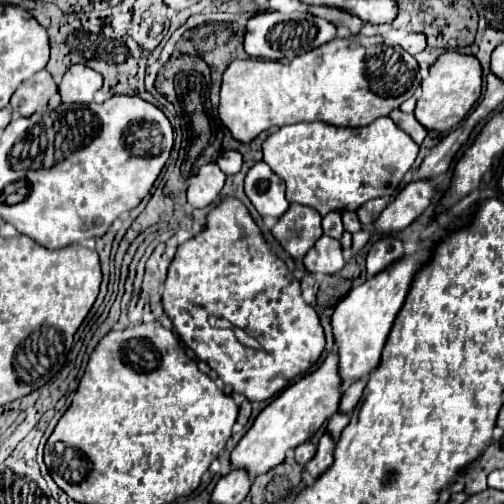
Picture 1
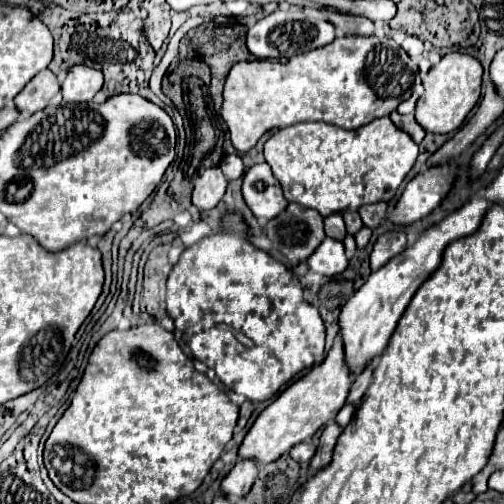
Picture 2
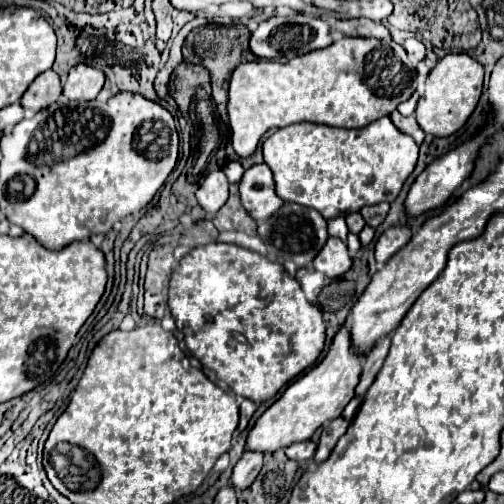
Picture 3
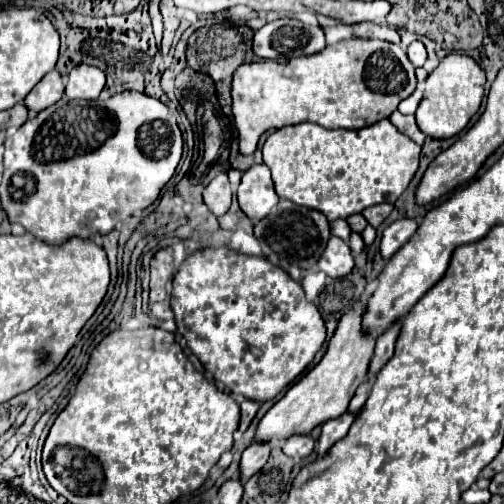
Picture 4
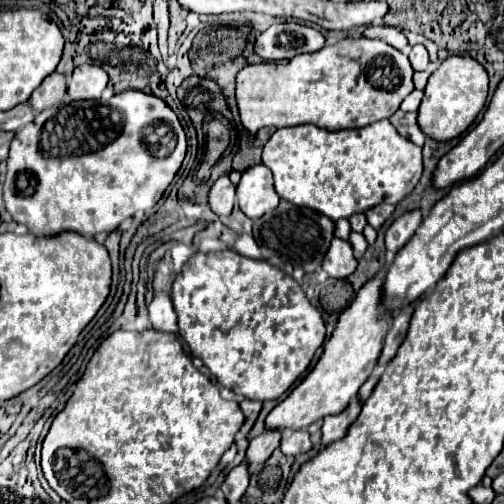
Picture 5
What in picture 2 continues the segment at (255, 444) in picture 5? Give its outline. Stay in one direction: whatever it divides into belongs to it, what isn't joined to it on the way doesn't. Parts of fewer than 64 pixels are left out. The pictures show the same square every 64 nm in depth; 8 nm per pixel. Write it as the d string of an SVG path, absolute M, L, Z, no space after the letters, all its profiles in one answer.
M238 460L230 470L230 474L222 480L220 492L230 500L242 498L250 492L256 476L258 476L258 464L254 464L254 460Z

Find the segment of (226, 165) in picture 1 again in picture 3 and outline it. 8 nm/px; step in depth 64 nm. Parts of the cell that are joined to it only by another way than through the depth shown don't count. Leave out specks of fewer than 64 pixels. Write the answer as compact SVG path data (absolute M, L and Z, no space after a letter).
M228 160L226 164L224 164L224 174L226 174L226 178L230 180L230 184L237 184L240 182L243 174L244 174L244 168L242 168L242 164L238 162L238 160Z

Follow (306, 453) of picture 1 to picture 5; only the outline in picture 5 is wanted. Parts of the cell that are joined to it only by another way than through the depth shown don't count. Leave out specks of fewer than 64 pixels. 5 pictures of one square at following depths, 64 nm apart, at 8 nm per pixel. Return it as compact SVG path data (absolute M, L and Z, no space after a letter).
M298 430L298 432L292 432L288 434L282 442L280 442L280 448L286 456L296 456L296 454L302 454L302 452L308 452L312 448L312 442L310 442L310 434L306 430Z

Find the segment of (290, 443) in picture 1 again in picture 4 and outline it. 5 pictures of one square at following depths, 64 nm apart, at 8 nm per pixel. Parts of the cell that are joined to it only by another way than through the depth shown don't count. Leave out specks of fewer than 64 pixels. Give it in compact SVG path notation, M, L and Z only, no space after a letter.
M366 296L362 298L362 302L356 306L354 312L348 312L342 316L334 336L330 338L328 342L328 350L324 354L324 358L318 362L318 366L314 366L306 376L302 376L266 414L264 418L258 422L258 428L256 428L256 436L254 436L254 442L260 442L260 444L268 444L268 442L274 442L274 440L286 440L290 436L302 436L302 434L310 434L318 424L324 424L332 418L338 418L340 414L346 412L356 388L366 380L366 372L368 372L368 362L374 354L374 338L366 336L362 332L362 326L360 326L360 312L364 312L364 300Z

